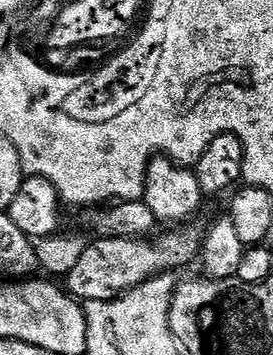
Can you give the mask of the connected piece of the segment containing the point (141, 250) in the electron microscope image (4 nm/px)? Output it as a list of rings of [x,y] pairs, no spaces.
[[[173,226],[161,230],[152,238],[129,239],[127,237],[107,237],[94,239],[94,244],[86,243],[82,250],[82,258],[78,264],[63,277],[64,287],[70,296],[78,302],[108,302],[118,296],[130,292],[141,284],[146,284],[151,278],[176,273],[176,268],[185,268],[196,261],[201,254],[202,229],[189,228],[193,226]]]

